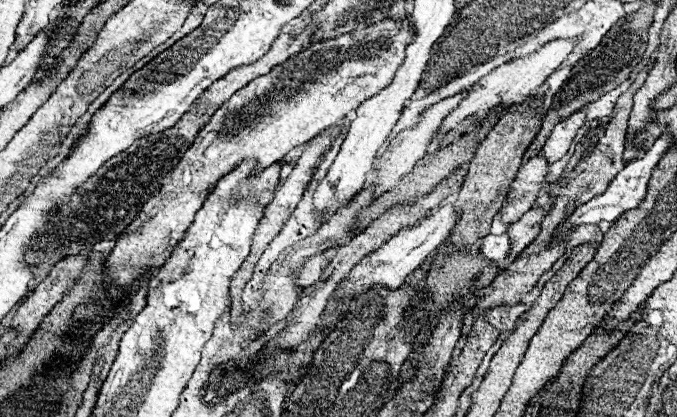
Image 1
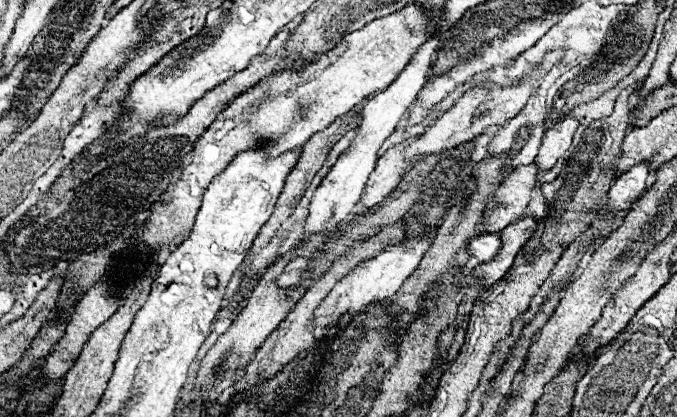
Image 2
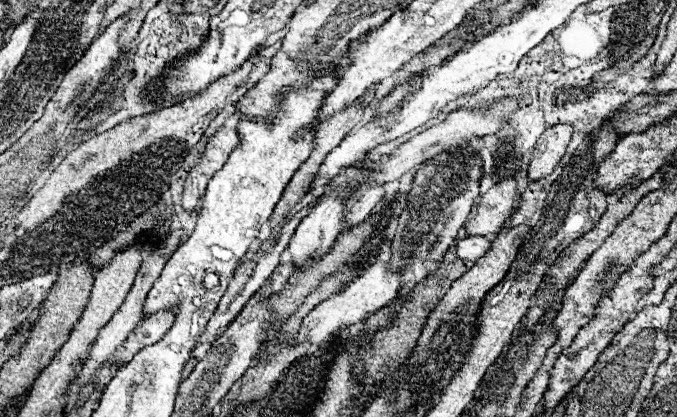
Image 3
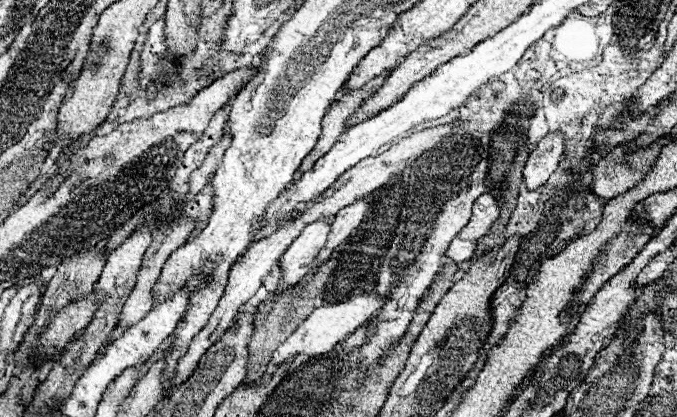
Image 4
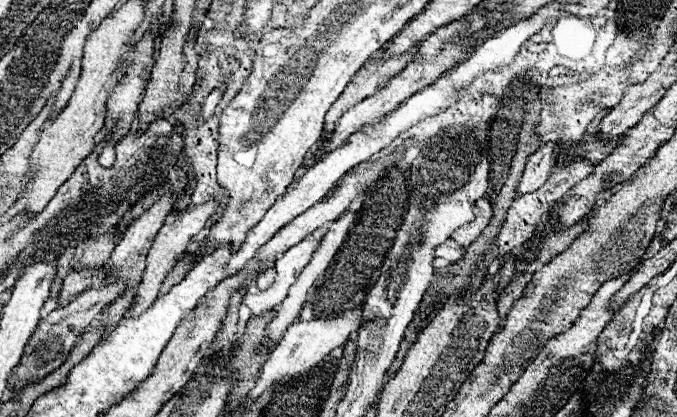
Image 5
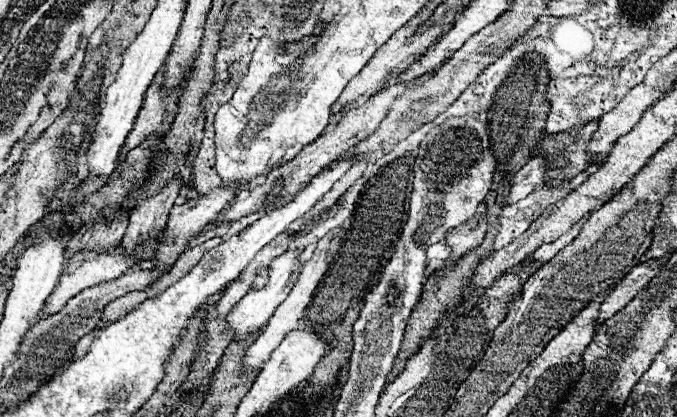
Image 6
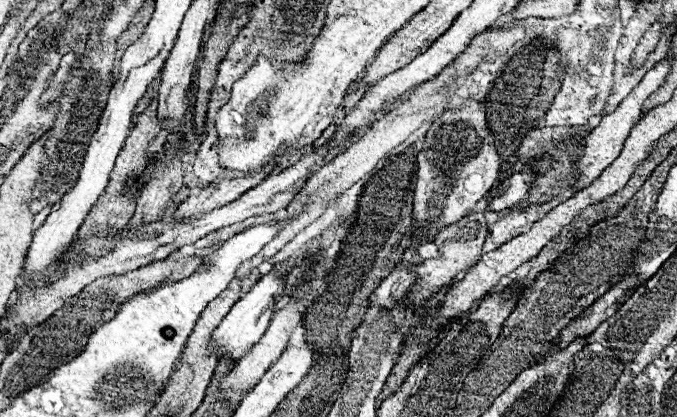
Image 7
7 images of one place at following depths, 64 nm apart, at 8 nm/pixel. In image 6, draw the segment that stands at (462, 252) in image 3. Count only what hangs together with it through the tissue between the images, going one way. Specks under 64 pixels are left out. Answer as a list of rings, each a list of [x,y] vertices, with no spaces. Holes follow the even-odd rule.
[[[438,242],[434,246],[428,248],[428,258],[440,258],[440,260],[448,260],[450,258],[450,246]]]

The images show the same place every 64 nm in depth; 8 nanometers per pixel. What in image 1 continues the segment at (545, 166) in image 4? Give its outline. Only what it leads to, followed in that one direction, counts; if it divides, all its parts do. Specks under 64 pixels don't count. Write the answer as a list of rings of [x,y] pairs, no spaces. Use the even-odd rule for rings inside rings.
[[[580,110],[580,112],[574,112],[572,116],[568,116],[566,120],[562,120],[560,124],[556,124],[554,130],[552,130],[552,136],[546,140],[546,144],[544,144],[544,148],[542,148],[544,158],[546,158],[548,162],[560,160],[560,158],[568,152],[574,136],[576,136],[576,132],[578,132],[578,128],[580,128],[584,122],[586,122],[586,112]]]

